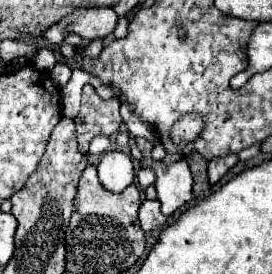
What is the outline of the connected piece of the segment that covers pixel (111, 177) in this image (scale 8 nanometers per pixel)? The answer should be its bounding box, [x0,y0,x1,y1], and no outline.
[99,151,133,193]

